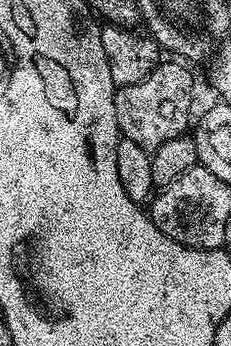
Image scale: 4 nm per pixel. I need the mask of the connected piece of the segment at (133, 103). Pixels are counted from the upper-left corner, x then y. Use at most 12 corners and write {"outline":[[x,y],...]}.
{"outline":[[161,61],[117,87],[118,132],[152,153],[190,130],[193,75]]}

